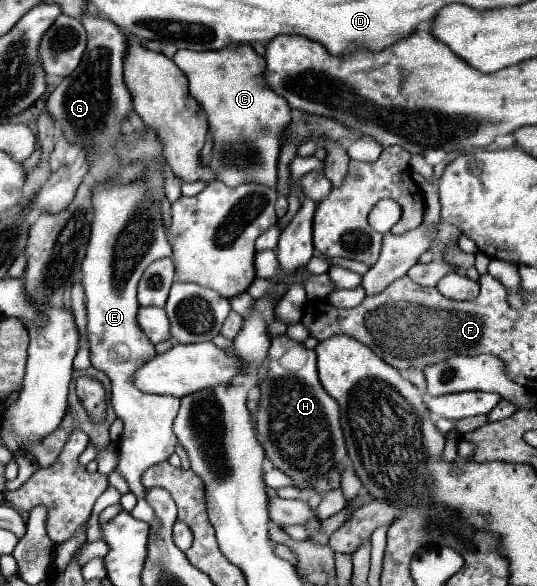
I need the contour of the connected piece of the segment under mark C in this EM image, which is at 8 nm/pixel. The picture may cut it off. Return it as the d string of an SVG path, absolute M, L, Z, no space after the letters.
M240 42L208 52L178 50L172 60L188 78L190 96L196 98L208 114L210 136L214 140L210 166L218 174L218 180L230 186L258 180L262 184L274 184L276 188L280 136L290 122L290 106L262 82L264 58L258 56L250 44Z

